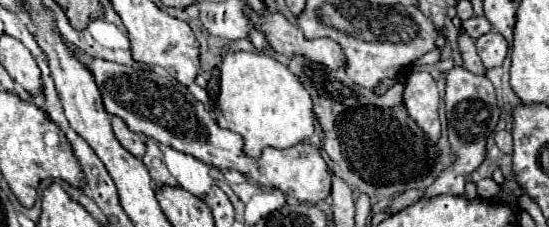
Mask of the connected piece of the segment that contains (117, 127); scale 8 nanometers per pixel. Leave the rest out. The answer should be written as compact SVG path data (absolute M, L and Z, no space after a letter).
M112 116L112 128L114 128L114 136L118 138L118 142L136 158L142 158L146 154L146 144L142 140L142 136L138 136L136 132L128 130L128 126L124 124L124 120L120 116Z

